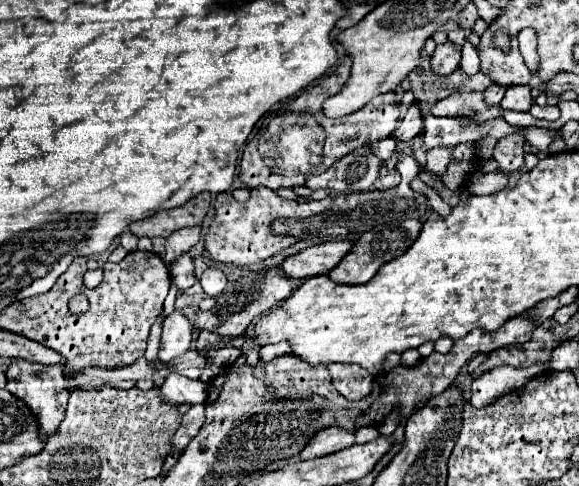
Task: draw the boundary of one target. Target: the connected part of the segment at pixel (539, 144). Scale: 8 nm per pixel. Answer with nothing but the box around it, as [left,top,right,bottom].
[523,127,551,151]

